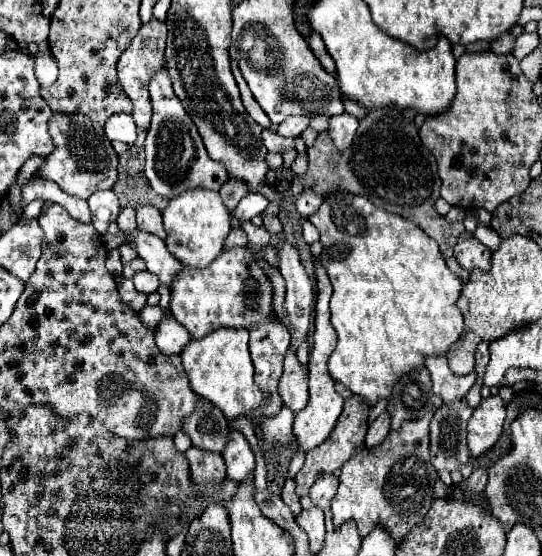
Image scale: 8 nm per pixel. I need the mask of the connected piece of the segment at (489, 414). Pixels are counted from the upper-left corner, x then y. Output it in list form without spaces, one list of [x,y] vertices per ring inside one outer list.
[[[490,396],[474,408],[468,422],[468,448],[470,456],[478,458],[488,452],[502,434],[502,424],[506,418],[506,406],[500,396]]]

